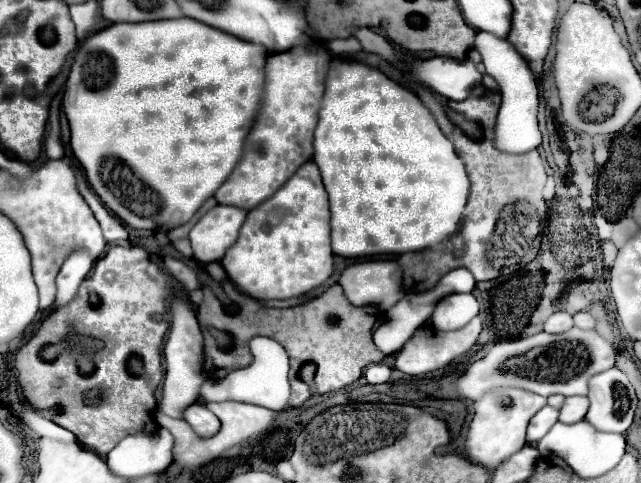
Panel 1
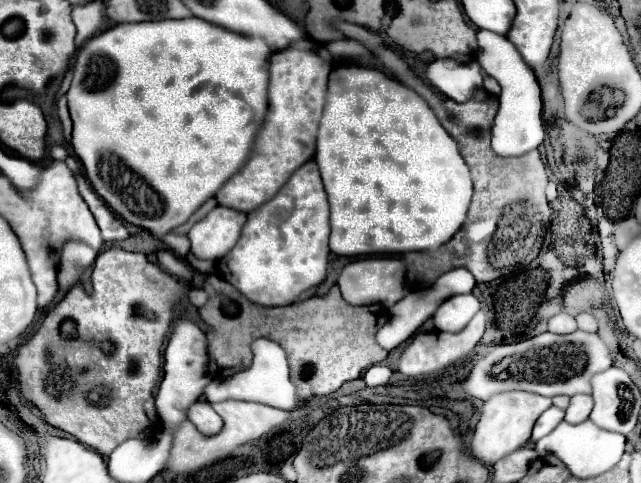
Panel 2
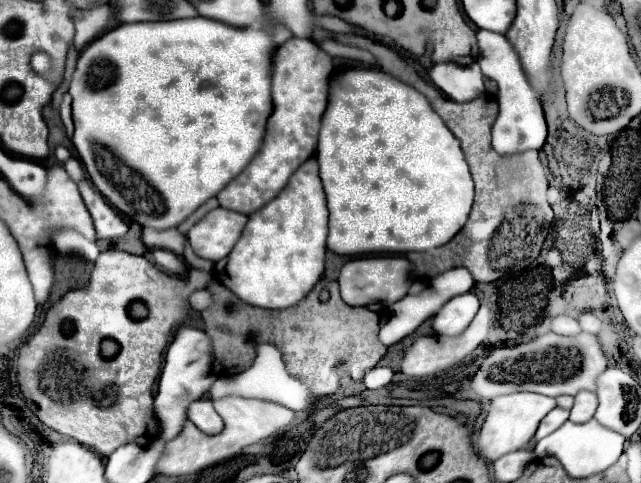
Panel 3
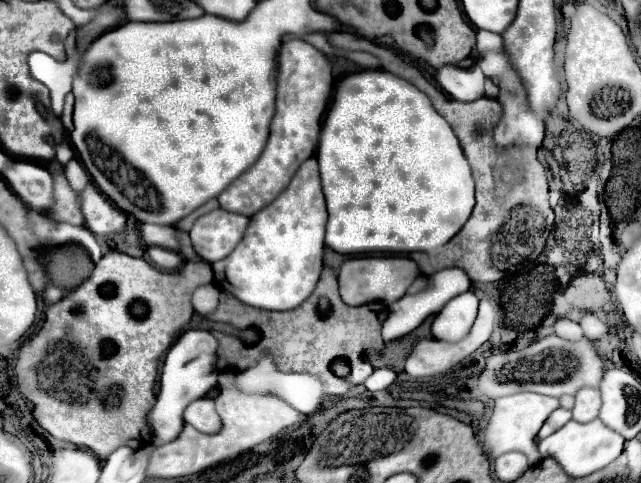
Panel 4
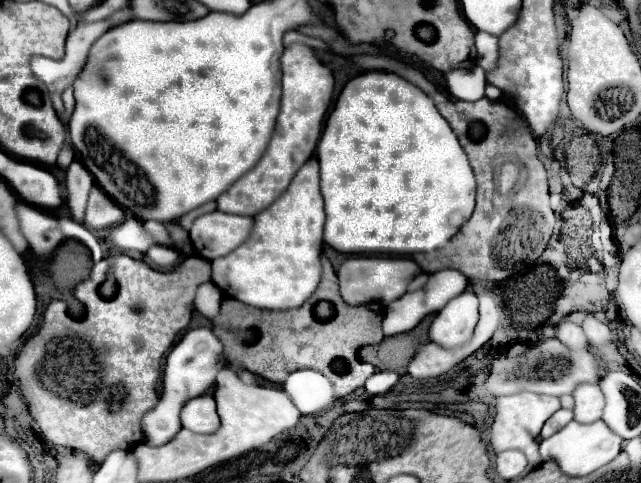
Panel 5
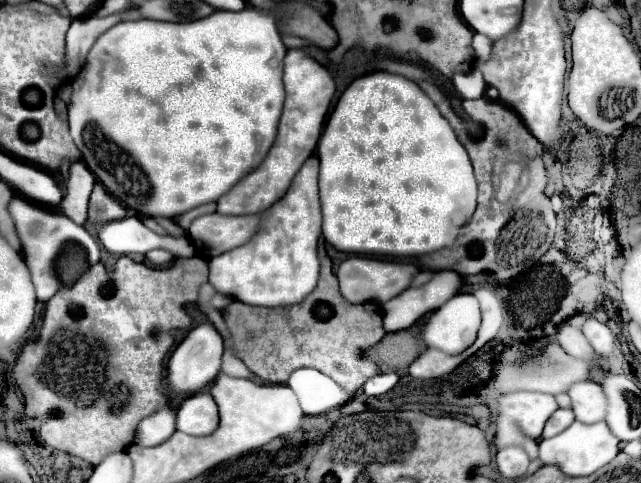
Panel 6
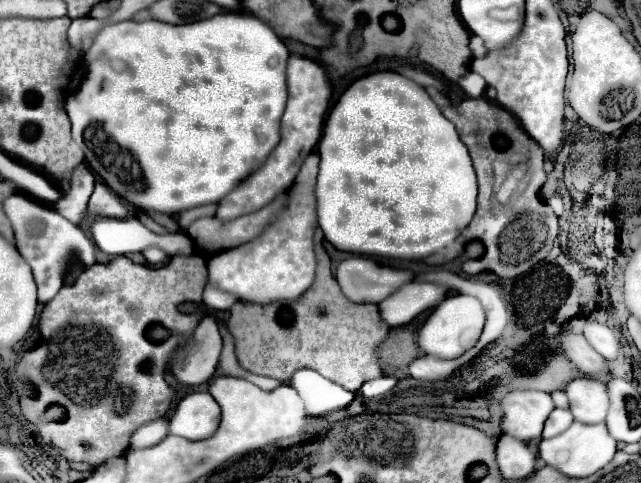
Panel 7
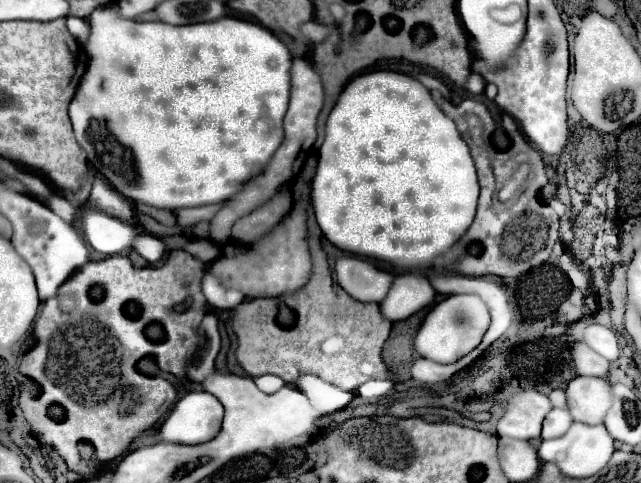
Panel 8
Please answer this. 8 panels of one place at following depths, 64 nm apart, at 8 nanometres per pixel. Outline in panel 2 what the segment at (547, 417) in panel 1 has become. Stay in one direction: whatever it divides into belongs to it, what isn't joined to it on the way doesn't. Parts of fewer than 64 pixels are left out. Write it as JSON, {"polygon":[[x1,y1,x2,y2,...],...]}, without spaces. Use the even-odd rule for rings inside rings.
{"polygon":[[552,406,552,408,548,408,542,416,540,416,540,420,536,422,536,426,534,426,534,432,532,432,532,438,530,438,530,446,536,442,536,440,540,440,542,436,546,436,548,432,552,432,552,428,556,428,556,424,560,424,564,420,564,410,560,410,560,408,556,408,556,406]]}

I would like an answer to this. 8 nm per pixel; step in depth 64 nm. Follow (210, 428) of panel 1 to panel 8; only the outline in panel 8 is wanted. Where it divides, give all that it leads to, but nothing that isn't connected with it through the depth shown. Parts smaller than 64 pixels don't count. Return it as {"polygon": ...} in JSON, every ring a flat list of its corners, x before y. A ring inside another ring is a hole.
{"polygon":[[194,390,182,396,158,430,158,442,204,444,222,428,224,408,216,396]]}

